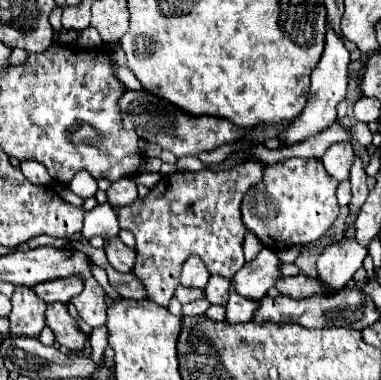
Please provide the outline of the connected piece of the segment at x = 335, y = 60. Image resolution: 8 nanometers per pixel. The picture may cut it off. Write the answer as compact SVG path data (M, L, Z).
M327 27L327 41L325 41L323 57L311 73L311 87L309 87L307 105L297 119L293 119L287 127L283 127L279 131L279 141L283 147L301 143L309 137L315 137L321 131L329 129L337 121L337 105L341 99L345 99L345 91L347 91L347 65L349 65L349 51L343 47L343 39L331 27Z

